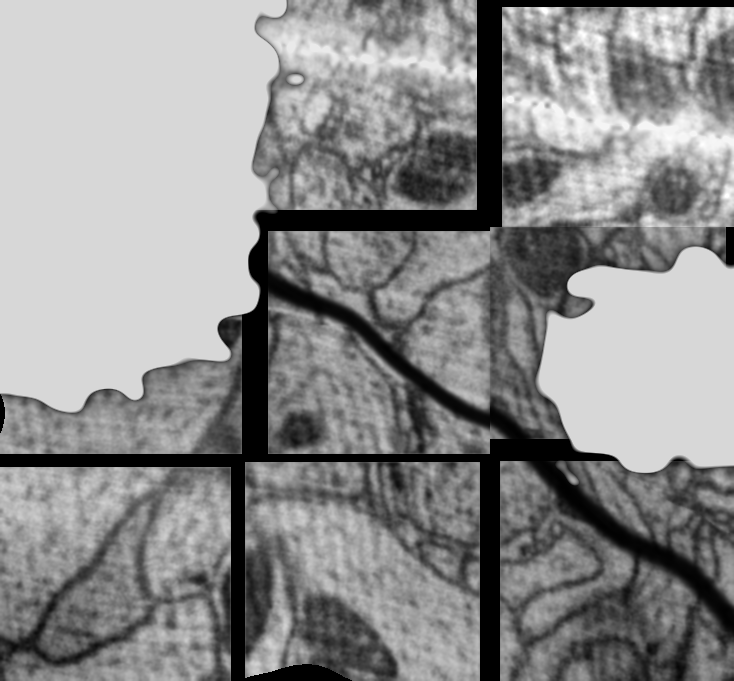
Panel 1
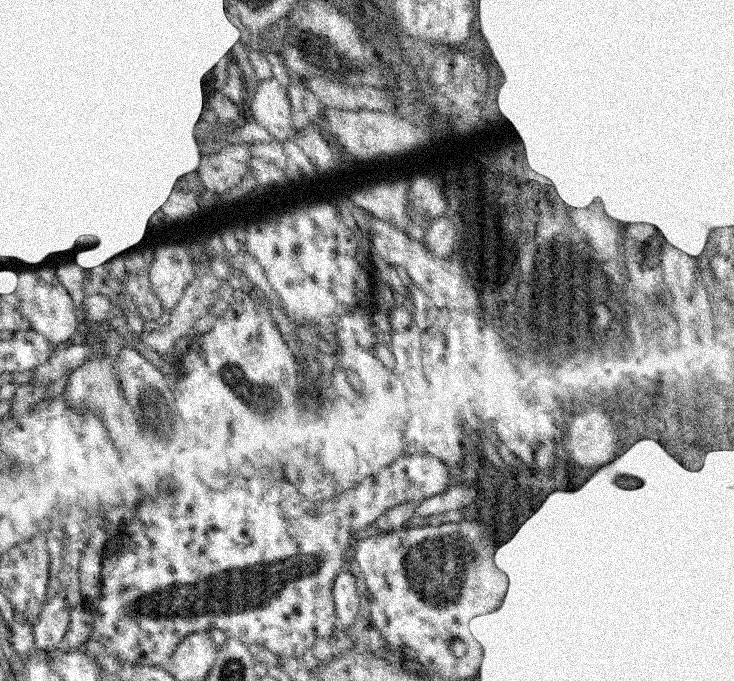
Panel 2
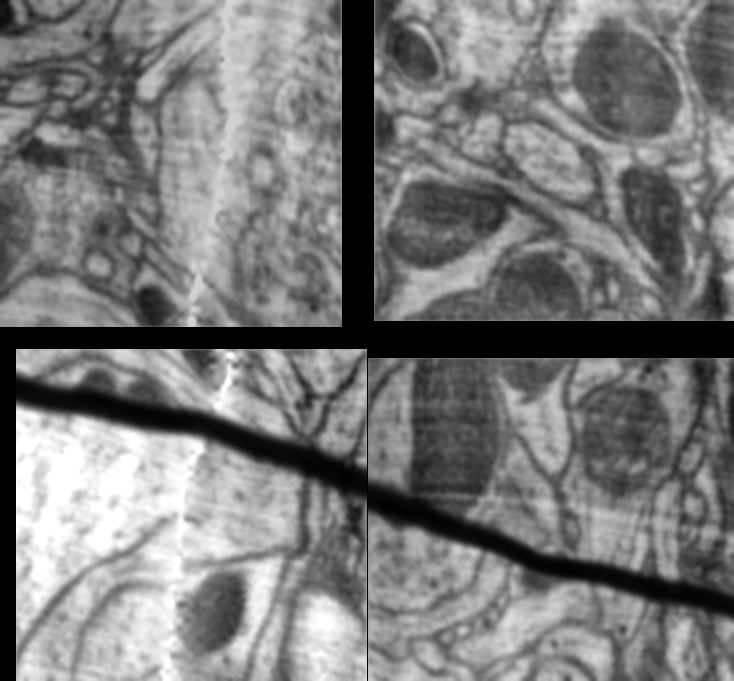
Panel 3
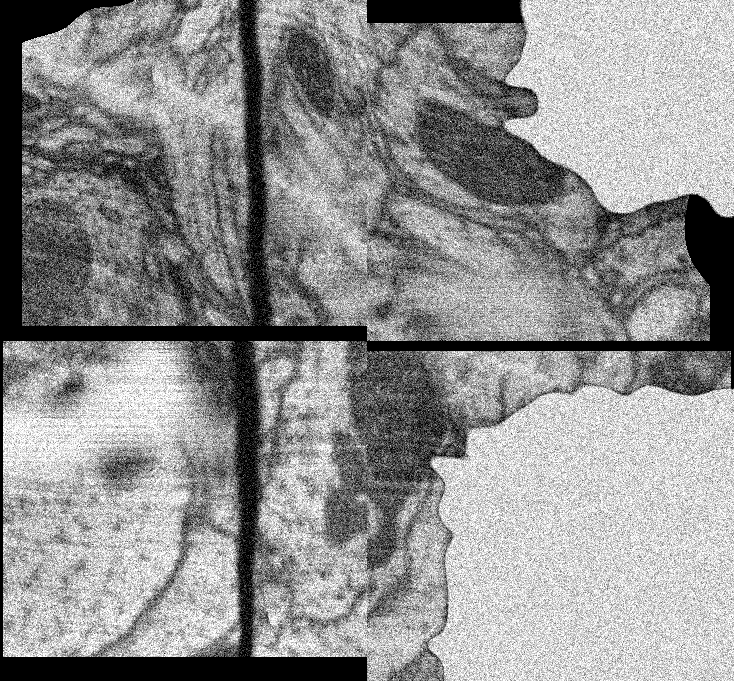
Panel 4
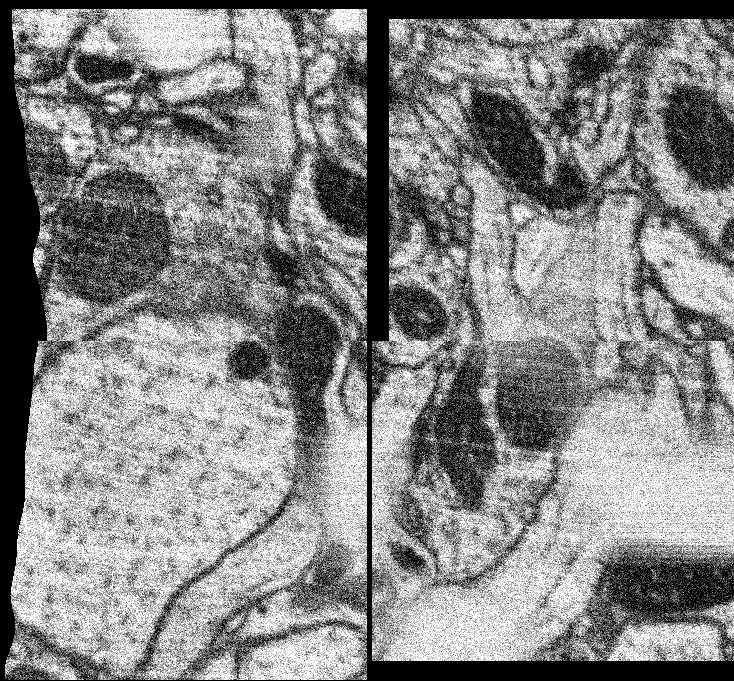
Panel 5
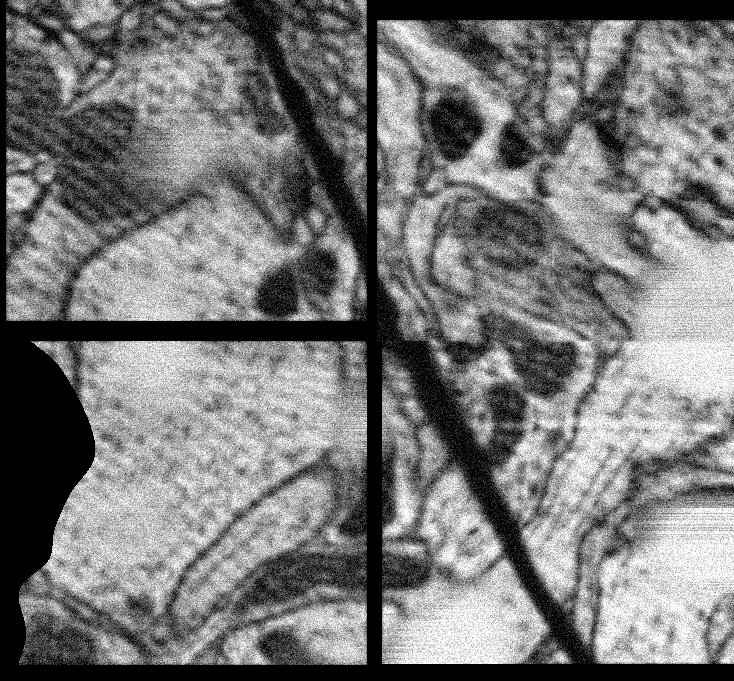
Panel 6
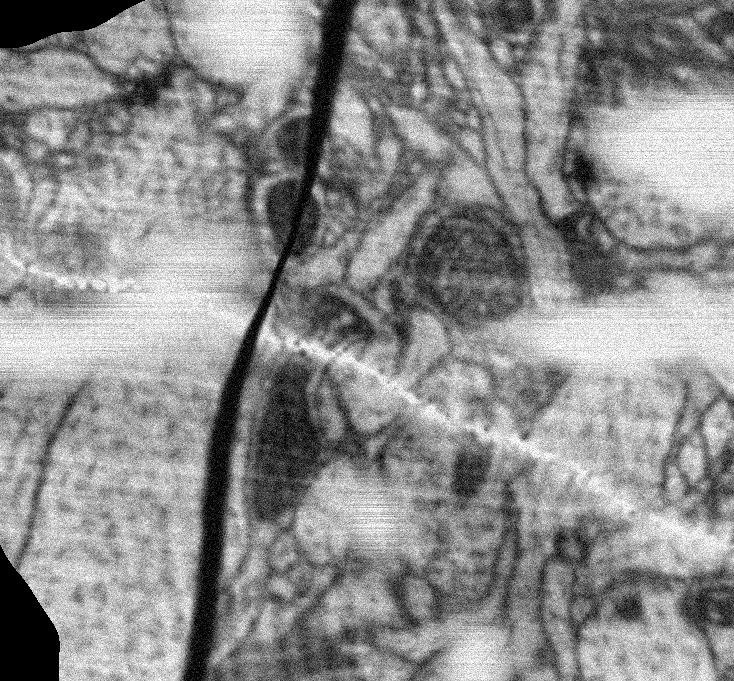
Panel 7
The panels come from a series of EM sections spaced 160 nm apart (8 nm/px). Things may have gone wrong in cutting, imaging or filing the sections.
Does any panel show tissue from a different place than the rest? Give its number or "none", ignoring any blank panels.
2

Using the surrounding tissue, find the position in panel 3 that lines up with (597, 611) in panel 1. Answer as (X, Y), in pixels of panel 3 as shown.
(545, 662)

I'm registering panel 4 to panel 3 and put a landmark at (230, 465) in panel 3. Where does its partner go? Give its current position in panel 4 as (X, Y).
(196, 553)

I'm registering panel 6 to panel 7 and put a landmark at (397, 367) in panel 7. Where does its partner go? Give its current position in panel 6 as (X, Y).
(434, 337)

